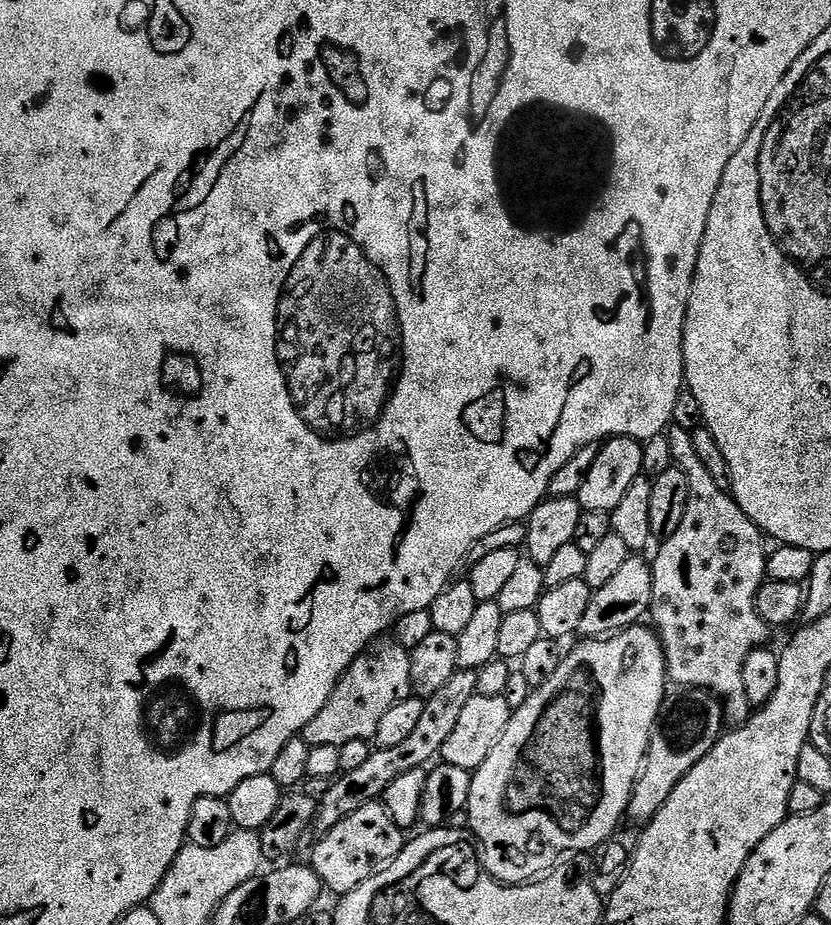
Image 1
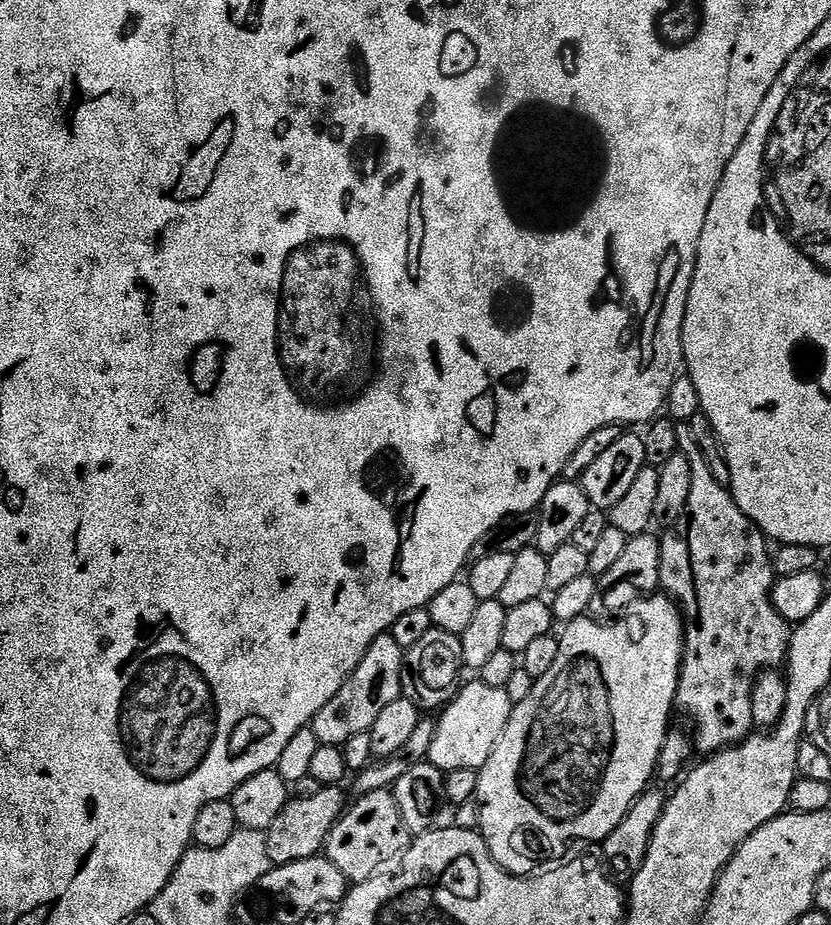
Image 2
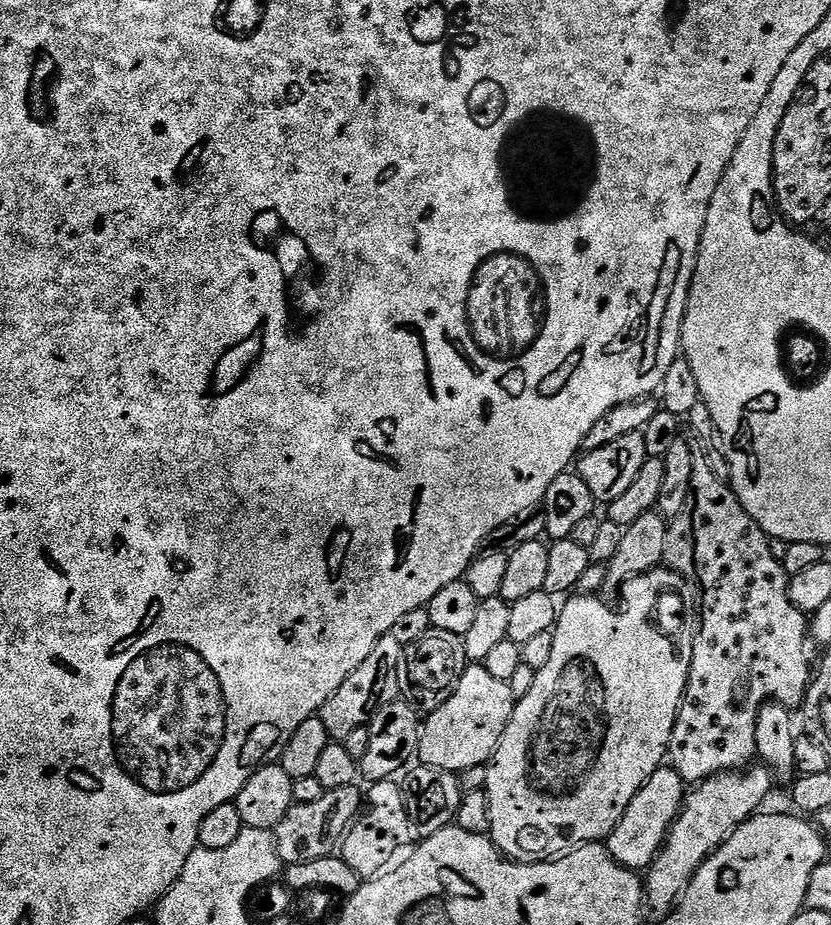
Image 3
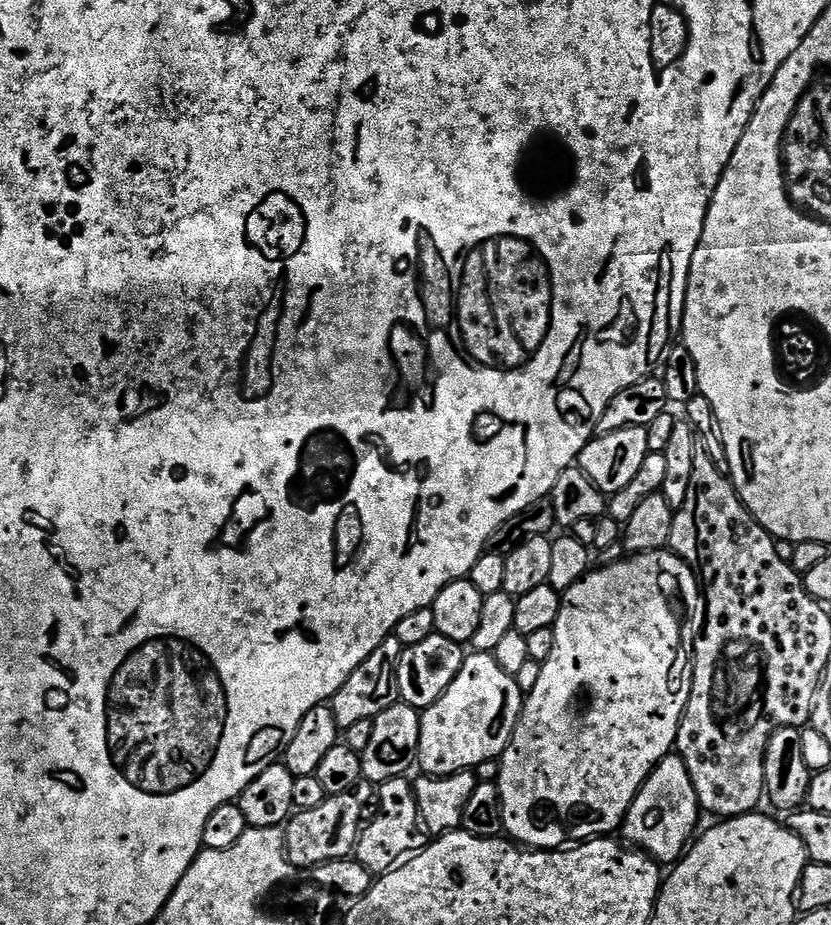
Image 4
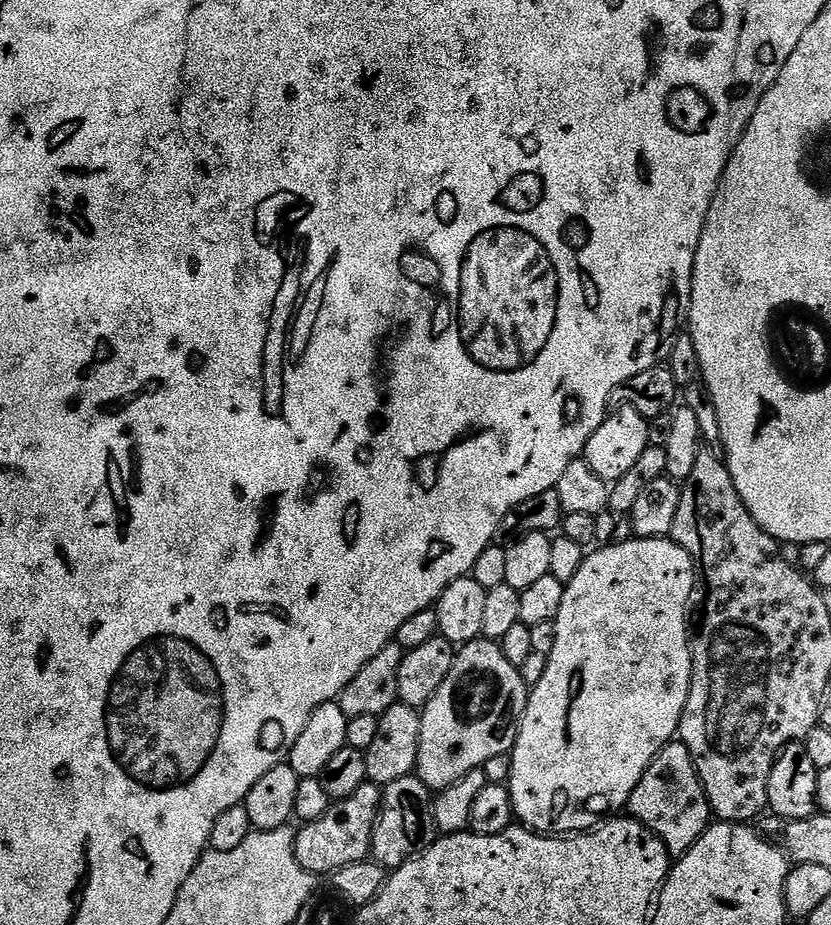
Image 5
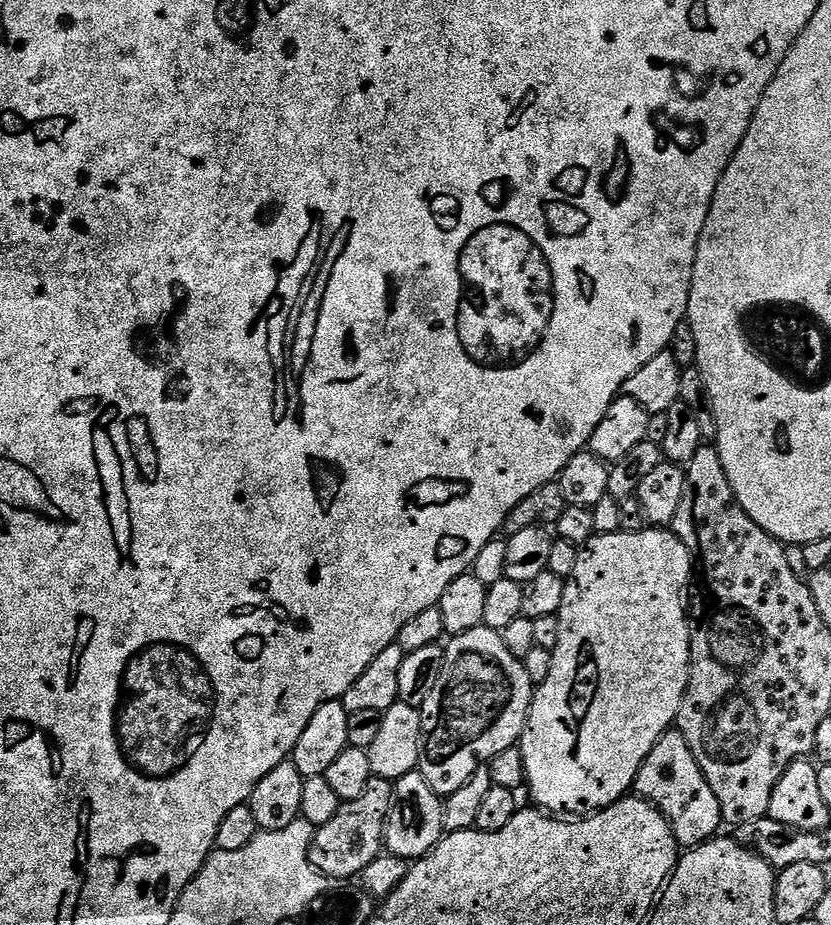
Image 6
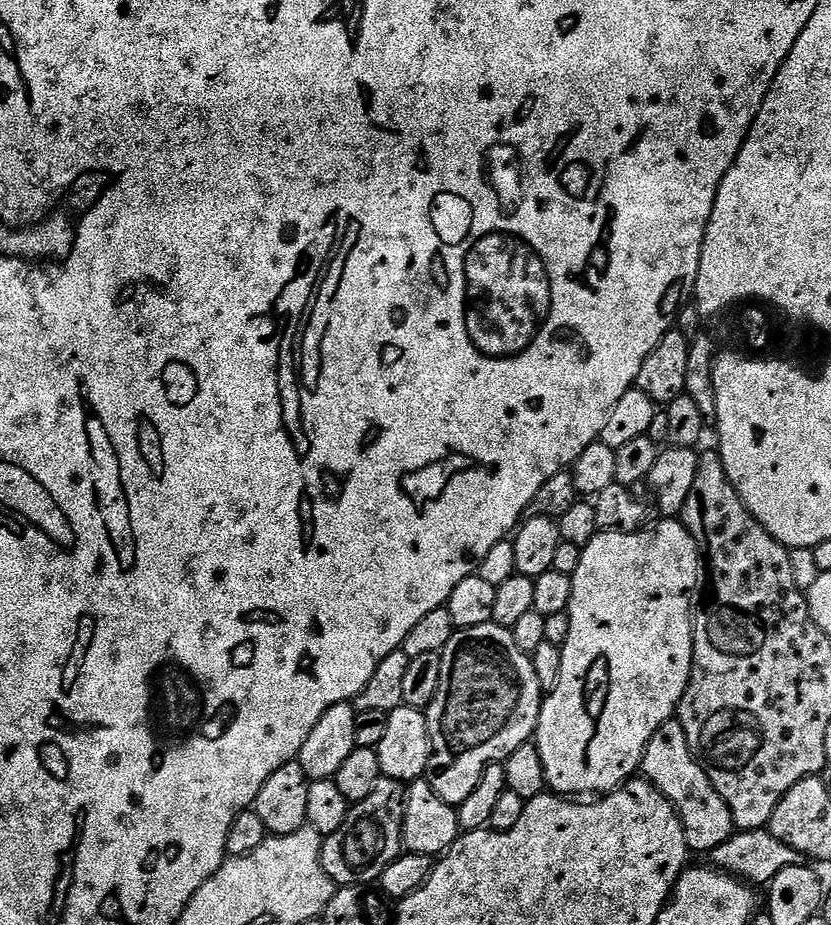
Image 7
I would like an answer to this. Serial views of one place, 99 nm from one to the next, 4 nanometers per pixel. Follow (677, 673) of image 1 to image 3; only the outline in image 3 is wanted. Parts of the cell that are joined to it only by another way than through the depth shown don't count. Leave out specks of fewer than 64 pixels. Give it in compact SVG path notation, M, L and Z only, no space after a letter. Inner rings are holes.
M689 431L686 439L694 458L690 498L686 498L686 507L682 509L682 514L678 514L678 518L674 518L668 525L664 564L682 578L686 578L688 583L696 589L698 593L698 627L694 638L694 646L692 647L688 685L684 691L684 700L680 704L680 712L676 715L676 725L668 743L667 759L670 761L670 767L683 778L685 785L695 786L700 781L708 780L711 776L718 776L722 772L739 772L747 769L757 759L756 719L760 714L760 709L769 702L783 704L789 710L799 709L808 696L809 688L812 686L814 660L812 664L813 645L810 643L809 617L791 601L791 596L788 593L790 577L786 574L781 557L777 553L776 556L772 553L773 541L760 529L758 522L754 522L754 518L750 518L750 514L746 514L746 510L736 496L736 491L732 489L731 483L714 471L710 455L708 456L709 445L706 441L694 431Z

